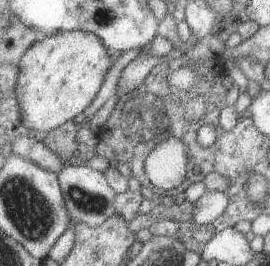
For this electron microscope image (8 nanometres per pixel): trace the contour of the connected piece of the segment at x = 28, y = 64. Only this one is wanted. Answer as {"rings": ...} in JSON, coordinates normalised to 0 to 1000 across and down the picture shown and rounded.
{"rings":[[[330,117],[211,120],[122,169],[74,237],[67,357],[96,466],[181,500],[256,455],[296,451],[404,289],[411,211],[393,158]]]}

